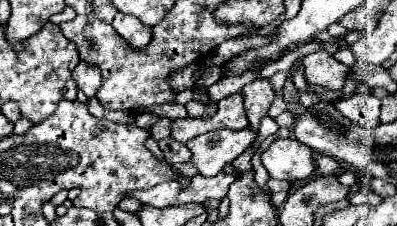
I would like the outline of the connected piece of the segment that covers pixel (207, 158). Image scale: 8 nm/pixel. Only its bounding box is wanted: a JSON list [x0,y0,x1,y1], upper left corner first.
[187,128,257,176]

